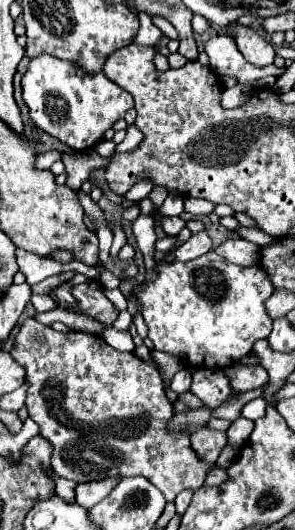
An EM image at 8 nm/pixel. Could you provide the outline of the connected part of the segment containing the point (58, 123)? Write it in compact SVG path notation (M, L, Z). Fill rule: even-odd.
M41 54L29 62L23 74L23 100L37 128L59 138L73 150L87 150L103 138L103 134L135 106L133 96L121 90L103 72L89 74L75 62Z

